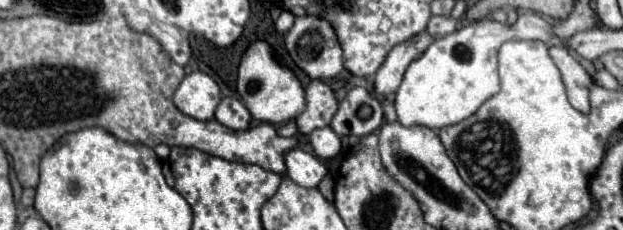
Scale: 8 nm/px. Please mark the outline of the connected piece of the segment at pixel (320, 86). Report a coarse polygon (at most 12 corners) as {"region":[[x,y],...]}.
{"region":[[311,80],[307,110],[297,126],[303,134],[329,126],[339,100],[329,84]]}

